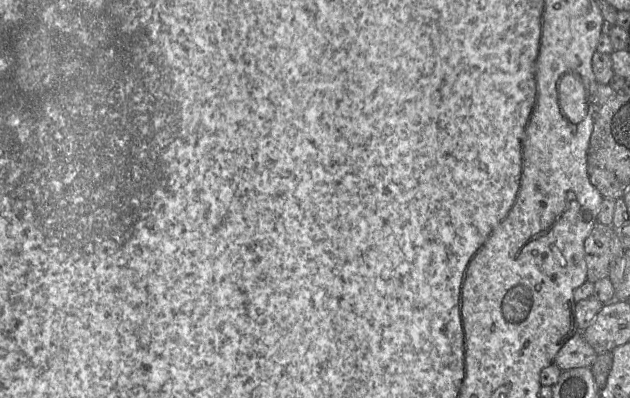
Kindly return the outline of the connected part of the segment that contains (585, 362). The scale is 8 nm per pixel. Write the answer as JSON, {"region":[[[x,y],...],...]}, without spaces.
{"region":[[[579,331],[559,349],[553,363],[562,371],[566,371],[572,368],[591,367],[597,356]]]}

